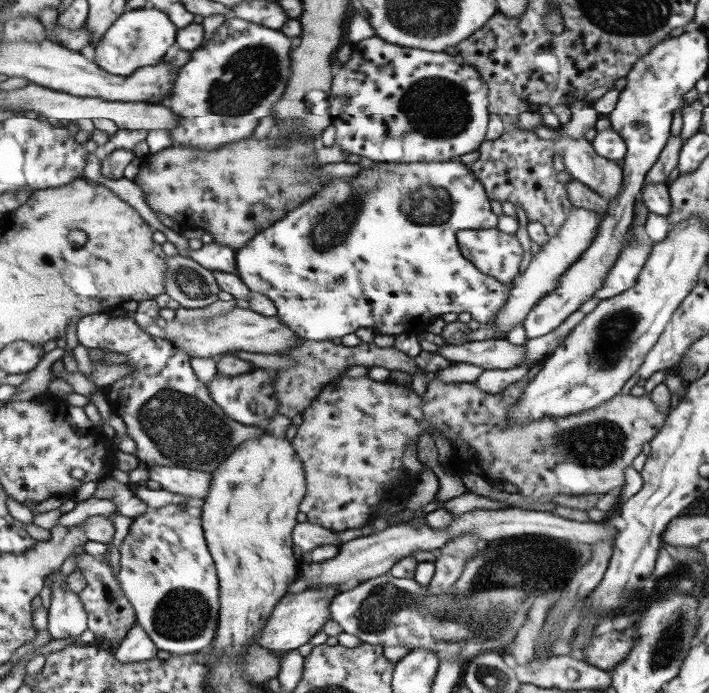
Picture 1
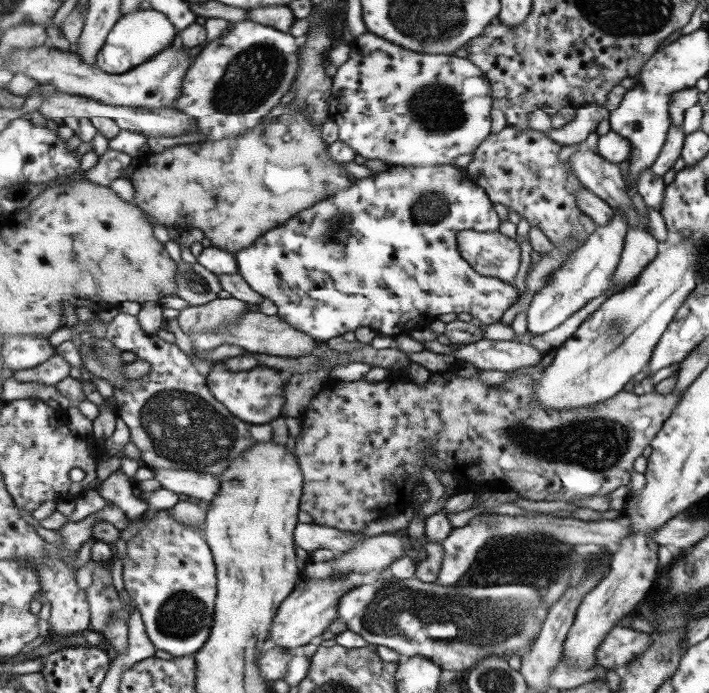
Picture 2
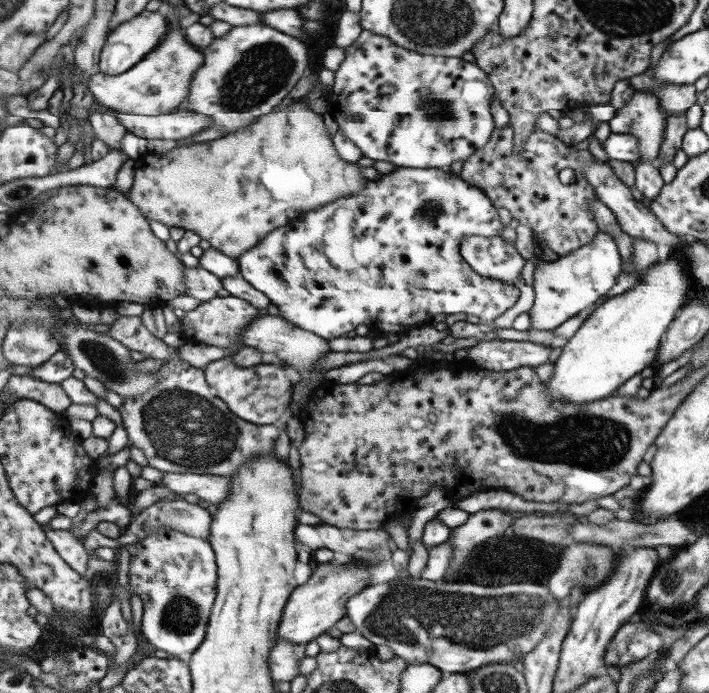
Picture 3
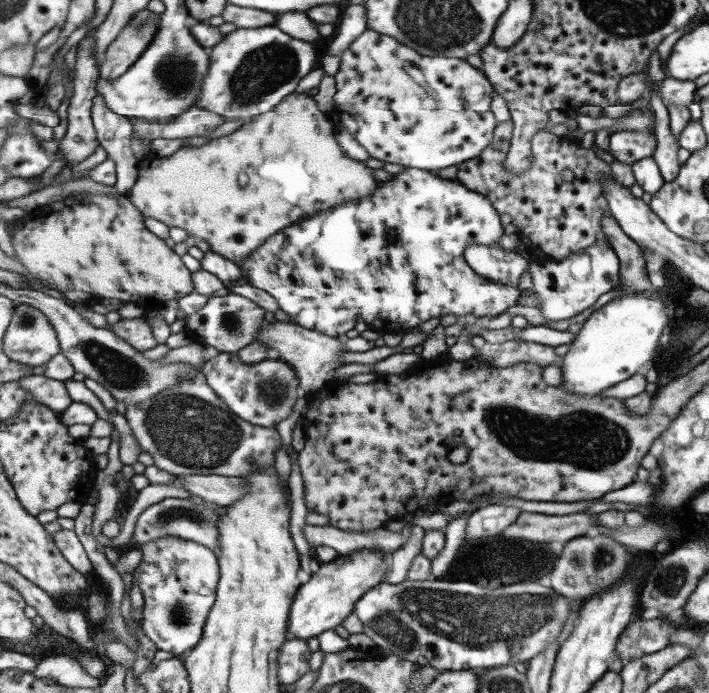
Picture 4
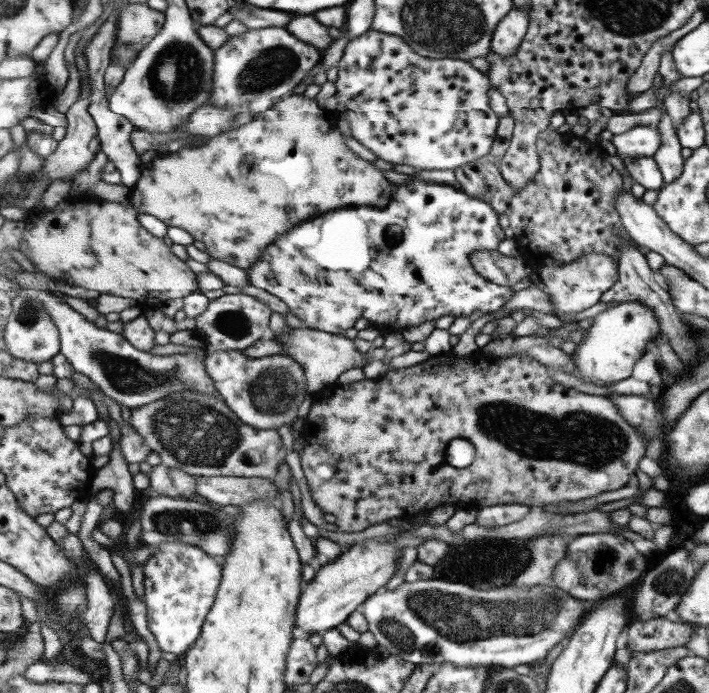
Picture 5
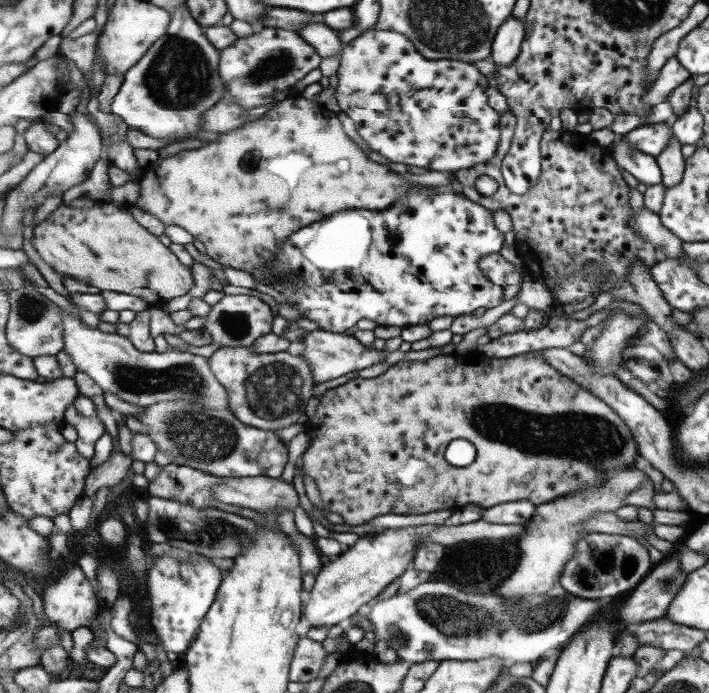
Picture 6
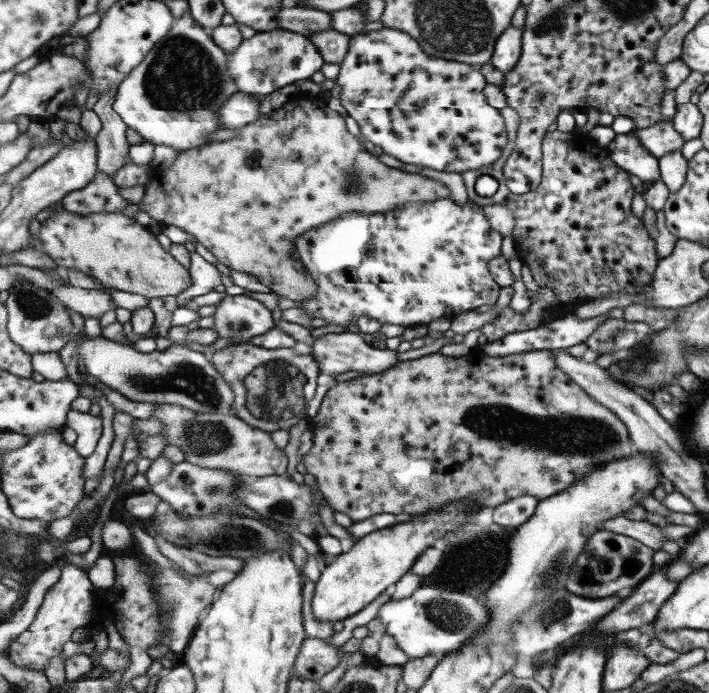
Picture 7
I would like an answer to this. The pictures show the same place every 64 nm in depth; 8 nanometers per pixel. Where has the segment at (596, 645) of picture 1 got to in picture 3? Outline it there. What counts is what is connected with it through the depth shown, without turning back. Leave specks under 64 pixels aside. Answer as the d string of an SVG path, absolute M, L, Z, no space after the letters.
M637 619L624 624L606 648L605 666L626 666L634 661L648 657L662 649L663 640L656 632L648 629L644 622Z

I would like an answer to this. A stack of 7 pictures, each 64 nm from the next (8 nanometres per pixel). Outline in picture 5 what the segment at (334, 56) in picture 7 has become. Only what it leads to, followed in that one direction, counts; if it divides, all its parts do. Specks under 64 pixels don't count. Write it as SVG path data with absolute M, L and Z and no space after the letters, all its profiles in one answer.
M298 14L288 24L287 30L296 35L298 39L316 45L325 56L336 42L326 27L315 18L315 15Z

